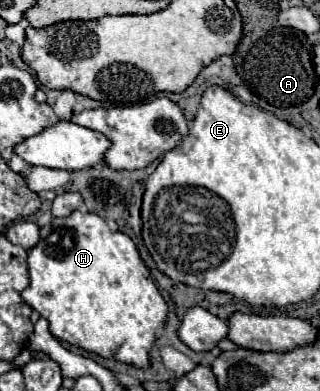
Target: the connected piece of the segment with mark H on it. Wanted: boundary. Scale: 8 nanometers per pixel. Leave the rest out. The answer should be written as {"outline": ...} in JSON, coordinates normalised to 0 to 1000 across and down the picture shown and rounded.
{"outline":[[[253,540],[197,560],[172,555],[153,575],[128,581],[122,596],[122,627],[91,637],[91,734],[66,749],[72,770],[153,821],[153,847],[178,867],[309,903],[316,913],[353,913],[422,939],[459,939],[484,852],[509,836],[522,811],[522,780],[409,606],[378,591],[347,591],[309,550]]]}

